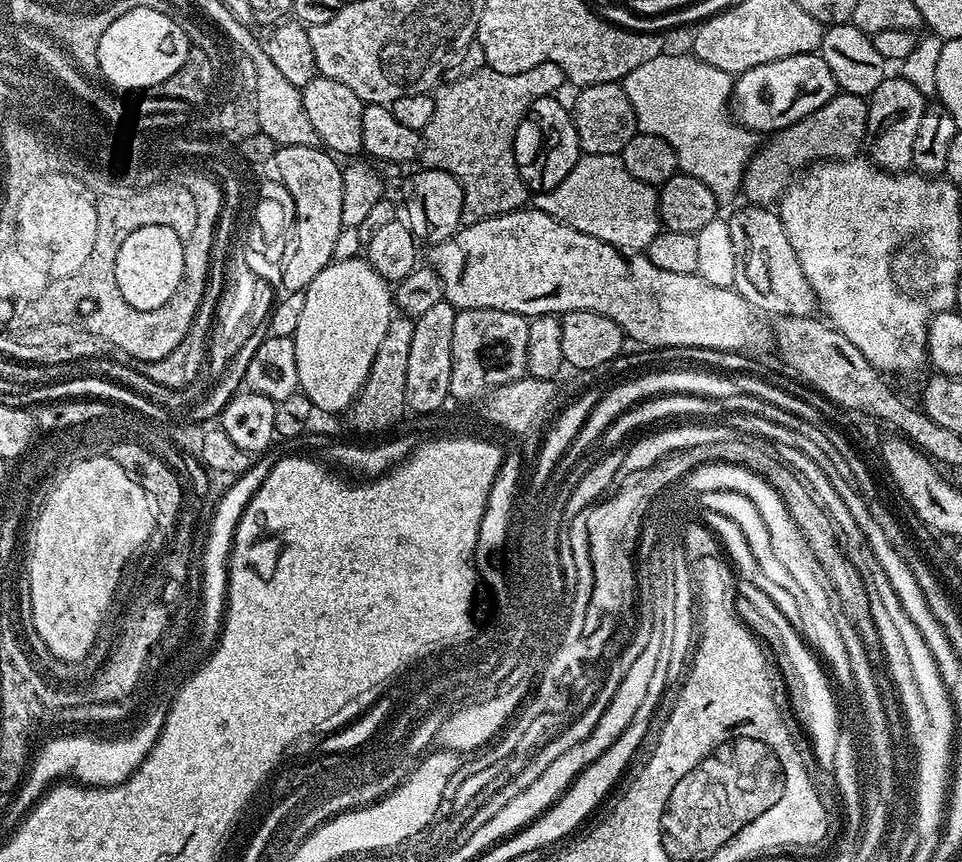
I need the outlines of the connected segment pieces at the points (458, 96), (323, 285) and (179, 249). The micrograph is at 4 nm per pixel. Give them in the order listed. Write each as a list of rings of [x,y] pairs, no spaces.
[[[542,62],[534,70],[522,70],[522,74],[498,74],[487,66],[479,72],[463,76],[457,80],[441,83],[434,92],[434,118],[422,133],[422,162],[424,168],[437,168],[449,172],[462,186],[464,205],[462,221],[473,224],[489,216],[501,216],[525,207],[526,189],[520,176],[520,164],[514,158],[516,131],[535,100],[565,87],[564,71],[554,62]]]
[[[355,258],[346,261],[333,259],[303,293],[306,307],[302,309],[294,337],[298,354],[300,391],[322,411],[340,414],[352,405],[352,401],[368,380],[370,366],[378,354],[378,346],[382,346],[386,338],[386,330],[394,315],[394,292],[389,281],[383,280],[374,271],[367,259]]]
[[[146,225],[129,231],[128,236],[118,246],[118,258],[114,266],[114,278],[118,290],[122,290],[122,298],[130,302],[134,310],[158,310],[178,290],[178,282],[182,282],[182,270],[184,269],[184,247],[174,230],[170,226]]]

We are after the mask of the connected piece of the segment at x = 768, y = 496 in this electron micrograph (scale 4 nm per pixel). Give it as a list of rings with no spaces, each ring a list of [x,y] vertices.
[[[724,461],[702,462],[688,474],[686,472],[683,475],[682,486],[685,491],[694,496],[714,490],[730,490],[731,493],[745,495],[762,514],[762,520],[769,527],[770,538],[773,539],[773,551],[777,554],[777,559],[787,565],[787,570],[796,572],[796,576],[800,576],[800,580],[804,580],[804,576],[808,576],[808,580],[816,580],[816,576],[822,574],[820,566],[816,564],[816,560],[808,548],[809,543],[805,535],[798,529],[798,524],[790,518],[789,510],[782,502],[781,496],[760,475],[748,470],[747,465],[728,464]]]

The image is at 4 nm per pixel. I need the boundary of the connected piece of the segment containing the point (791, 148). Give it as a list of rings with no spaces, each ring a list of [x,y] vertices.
[[[837,94],[832,97],[826,106],[814,110],[806,118],[794,122],[790,127],[783,128],[781,132],[771,137],[769,144],[761,143],[757,147],[752,159],[748,161],[748,168],[744,172],[744,183],[742,185],[742,196],[745,196],[747,203],[752,206],[772,206],[784,195],[784,189],[792,183],[794,177],[801,170],[825,160],[850,160],[861,151],[866,140],[868,130],[868,101],[863,96],[849,96]]]

